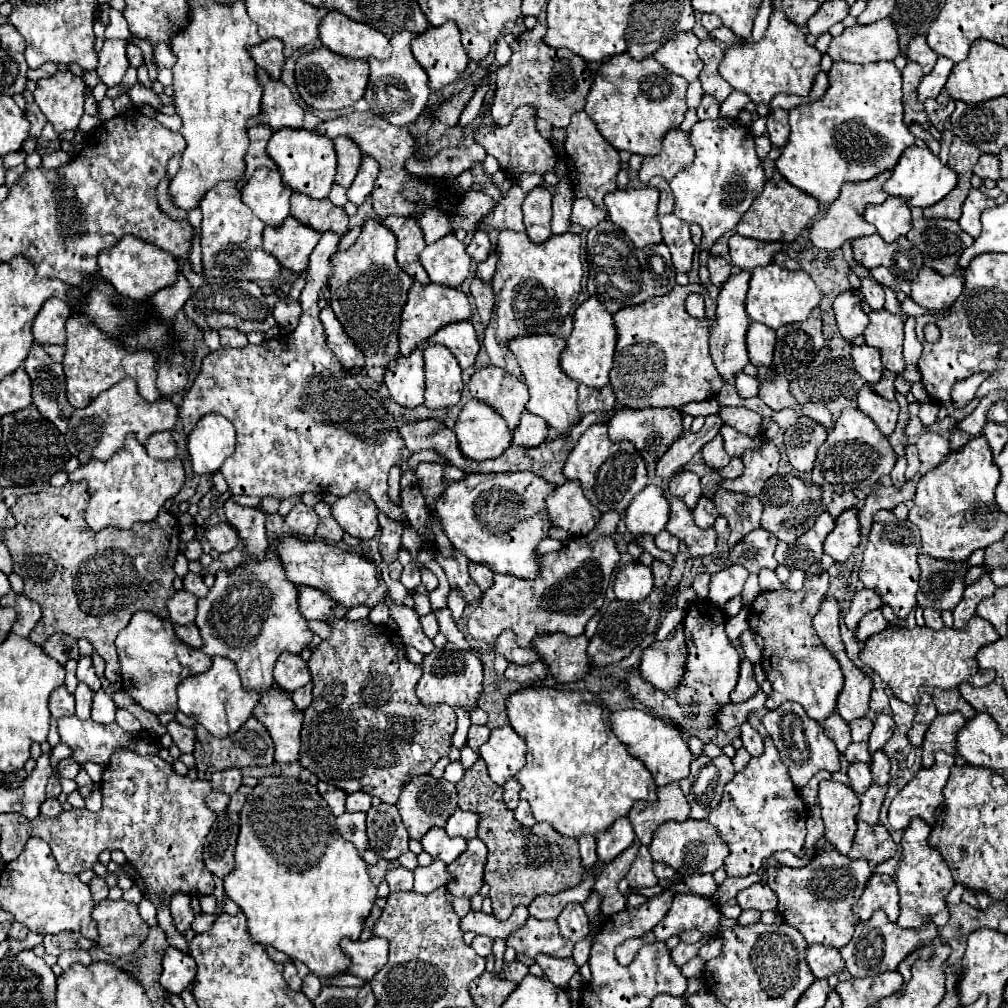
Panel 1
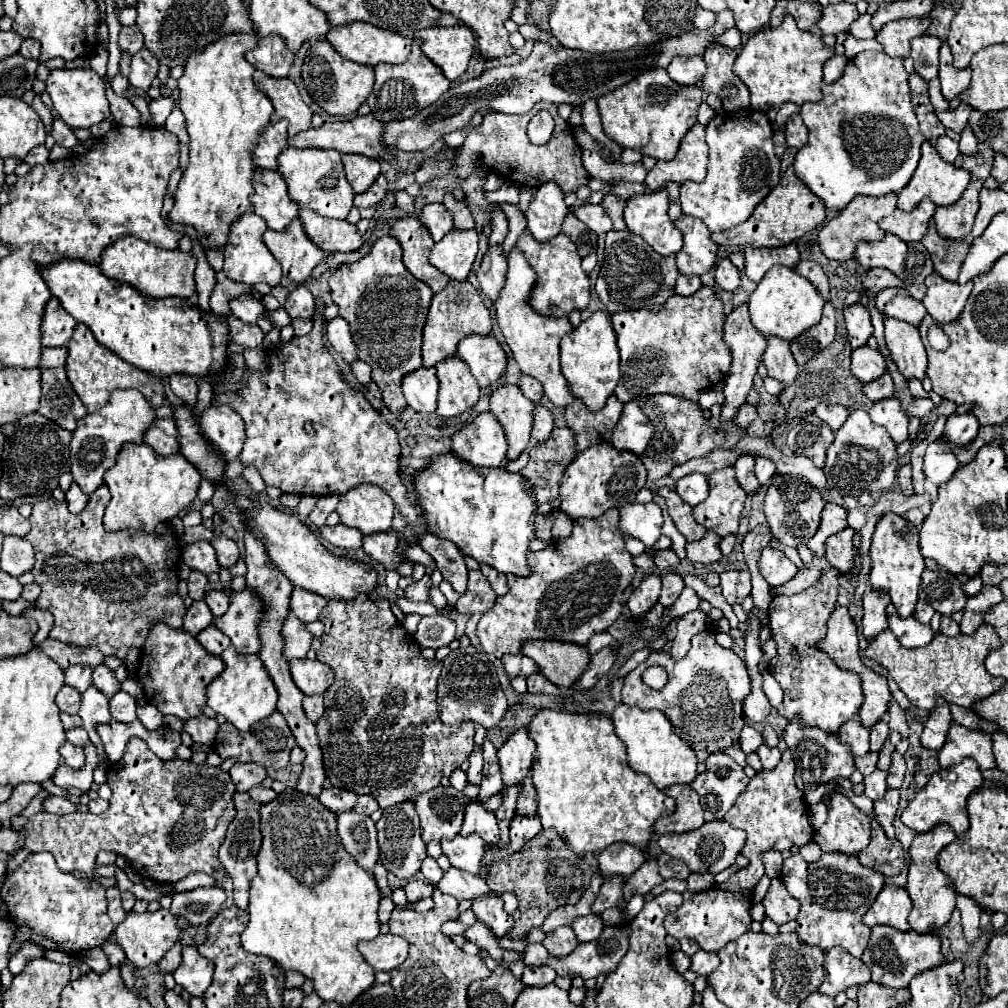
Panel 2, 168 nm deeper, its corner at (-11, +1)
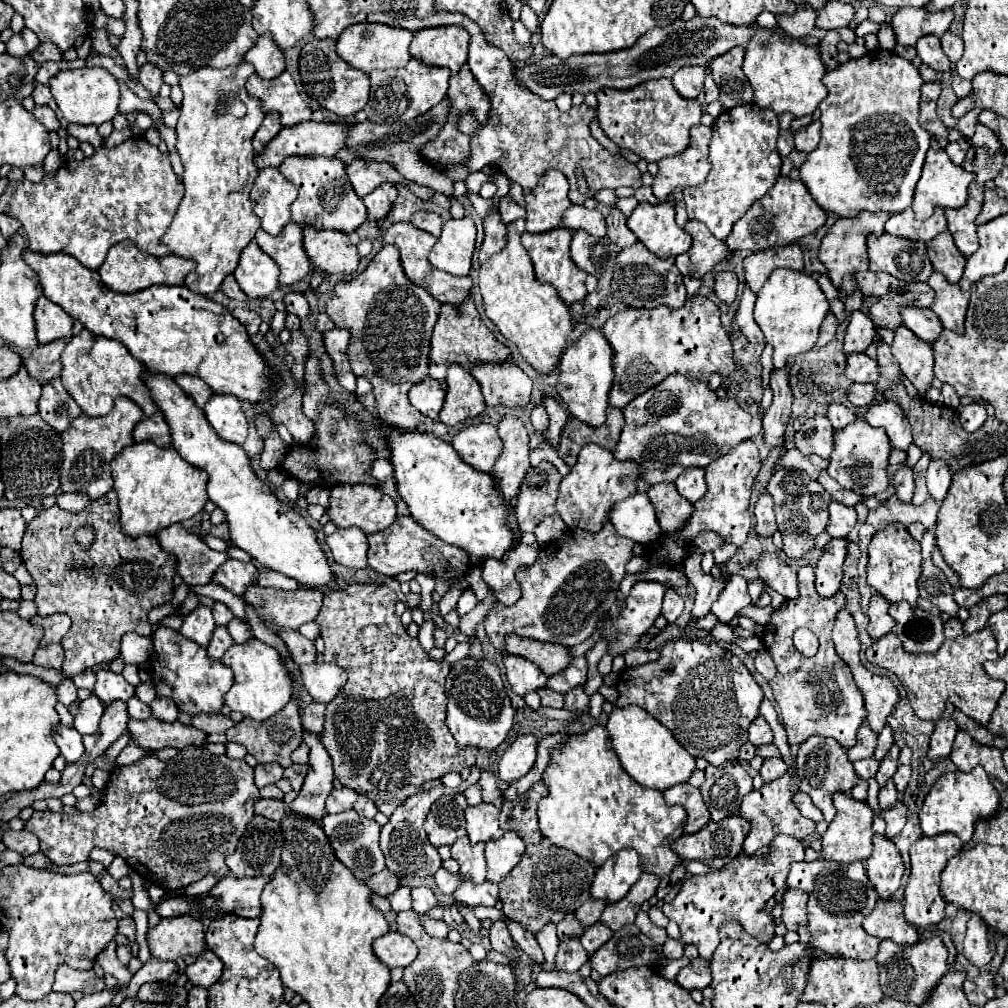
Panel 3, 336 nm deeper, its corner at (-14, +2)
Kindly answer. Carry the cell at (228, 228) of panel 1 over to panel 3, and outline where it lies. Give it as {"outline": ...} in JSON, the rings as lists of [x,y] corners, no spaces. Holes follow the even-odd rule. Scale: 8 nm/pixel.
{"outline":[[[255,240],[247,250],[243,250],[239,266],[235,270],[235,280],[239,282],[241,290],[249,298],[267,298],[279,284],[279,268],[267,254],[263,254],[257,246]]]}

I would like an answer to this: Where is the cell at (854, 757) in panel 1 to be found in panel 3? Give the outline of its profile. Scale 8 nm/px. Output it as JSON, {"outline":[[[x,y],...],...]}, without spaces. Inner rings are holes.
{"outline":[[[867,758],[867,760],[853,762],[853,768],[855,768],[855,772],[859,774],[859,778],[869,780],[869,778],[875,778],[875,774],[877,774],[877,770],[879,770],[879,762],[877,762],[875,758]]]}

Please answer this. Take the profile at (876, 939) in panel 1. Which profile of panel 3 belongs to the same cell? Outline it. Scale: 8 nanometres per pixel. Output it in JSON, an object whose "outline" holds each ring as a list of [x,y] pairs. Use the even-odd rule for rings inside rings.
{"outline":[[[929,938],[915,946],[895,946],[895,942],[887,940],[879,944],[877,954],[879,964],[879,982],[881,990],[887,998],[901,1000],[901,1002],[913,1002],[917,1006],[923,1006],[935,986],[941,982],[941,978],[947,974],[947,948],[943,946],[941,938]]]}

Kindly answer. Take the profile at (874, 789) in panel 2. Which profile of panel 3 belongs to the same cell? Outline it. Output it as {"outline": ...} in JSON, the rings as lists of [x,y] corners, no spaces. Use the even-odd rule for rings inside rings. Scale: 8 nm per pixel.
{"outline":[[[891,780],[887,782],[885,788],[879,790],[879,804],[881,804],[883,810],[889,810],[891,806],[897,804],[897,788],[895,788],[895,784]]]}

